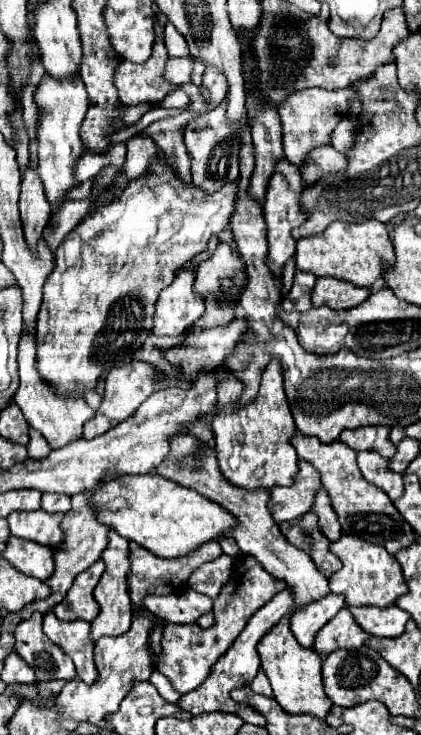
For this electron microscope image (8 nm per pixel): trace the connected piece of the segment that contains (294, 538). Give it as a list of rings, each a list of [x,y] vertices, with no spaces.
[[[307,512],[305,516],[293,522],[283,522],[279,528],[293,546],[311,556],[317,570],[325,578],[329,578],[333,572],[341,568],[341,560],[329,552],[329,540],[321,534],[317,526],[317,516],[313,512]]]

